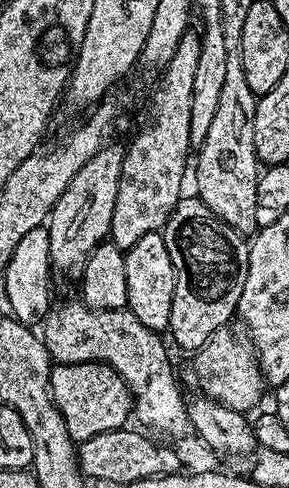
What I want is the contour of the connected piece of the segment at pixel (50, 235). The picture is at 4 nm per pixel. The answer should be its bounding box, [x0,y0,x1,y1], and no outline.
[47,141,125,281]

